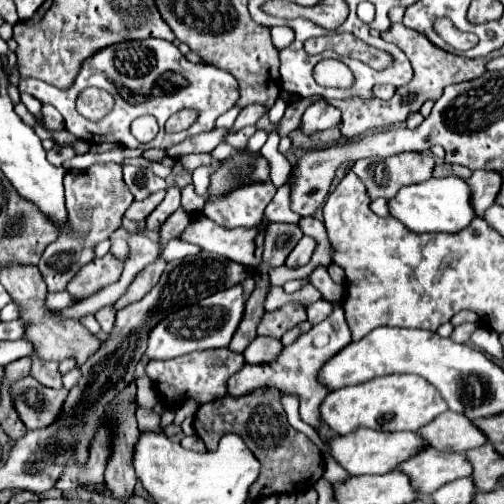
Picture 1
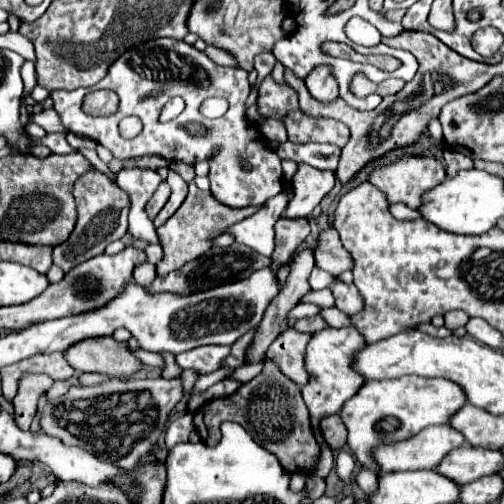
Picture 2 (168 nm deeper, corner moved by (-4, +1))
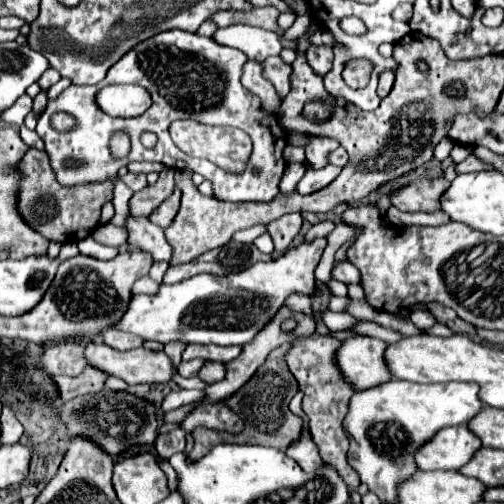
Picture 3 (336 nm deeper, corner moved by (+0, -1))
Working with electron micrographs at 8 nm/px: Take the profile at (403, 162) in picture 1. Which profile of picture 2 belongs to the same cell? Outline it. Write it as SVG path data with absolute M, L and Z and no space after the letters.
M406 156L382 170L376 170L370 176L370 182L386 194L388 202L402 202L416 210L422 204L422 194L442 184L444 178L446 170L438 160L428 156Z

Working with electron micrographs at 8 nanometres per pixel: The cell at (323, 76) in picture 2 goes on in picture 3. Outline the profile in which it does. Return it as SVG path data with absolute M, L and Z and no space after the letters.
M310 46L306 52L306 60L318 76L326 76L332 70L332 48L330 46Z

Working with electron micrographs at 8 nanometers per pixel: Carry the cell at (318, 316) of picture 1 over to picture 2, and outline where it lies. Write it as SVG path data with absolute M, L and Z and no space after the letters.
M324 308L322 312L320 312L324 318L326 318L326 322L330 324L330 326L334 326L334 328L342 328L342 326L352 326L352 322L350 322L350 316L346 316L346 314L342 314L342 312L338 312L336 308Z

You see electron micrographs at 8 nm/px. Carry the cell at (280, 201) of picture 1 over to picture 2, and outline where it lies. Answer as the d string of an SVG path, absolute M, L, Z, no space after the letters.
M300 164L298 172L292 178L294 198L290 206L286 206L284 216L288 218L304 218L308 216L320 200L334 188L336 176L332 170L318 170L308 164Z

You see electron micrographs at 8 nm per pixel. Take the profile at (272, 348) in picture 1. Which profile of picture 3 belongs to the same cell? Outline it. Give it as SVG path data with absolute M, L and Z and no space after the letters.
M318 332L310 334L310 336L302 336L302 338L294 338L292 340L292 348L286 352L286 364L290 368L290 372L294 374L294 378L298 380L300 390L304 392L304 402L302 408L310 420L310 434L314 444L320 450L320 456L326 464L334 466L338 470L338 474L344 478L344 482L356 490L360 486L358 474L348 466L346 462L346 452L348 452L348 436L342 428L342 420L346 416L348 410L348 402L350 396L354 394L354 390L350 388L350 384L346 384L334 364L334 348L338 348L340 340L330 338L330 336L320 336Z

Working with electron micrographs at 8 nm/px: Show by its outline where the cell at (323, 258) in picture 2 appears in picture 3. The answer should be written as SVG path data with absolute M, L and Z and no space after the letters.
M342 260L342 262L338 262L338 264L334 266L332 278L334 278L334 280L340 280L340 282L344 282L344 284L348 284L348 282L358 284L358 282L360 282L360 272L358 272L358 268L356 268L354 264L350 264L348 260Z

